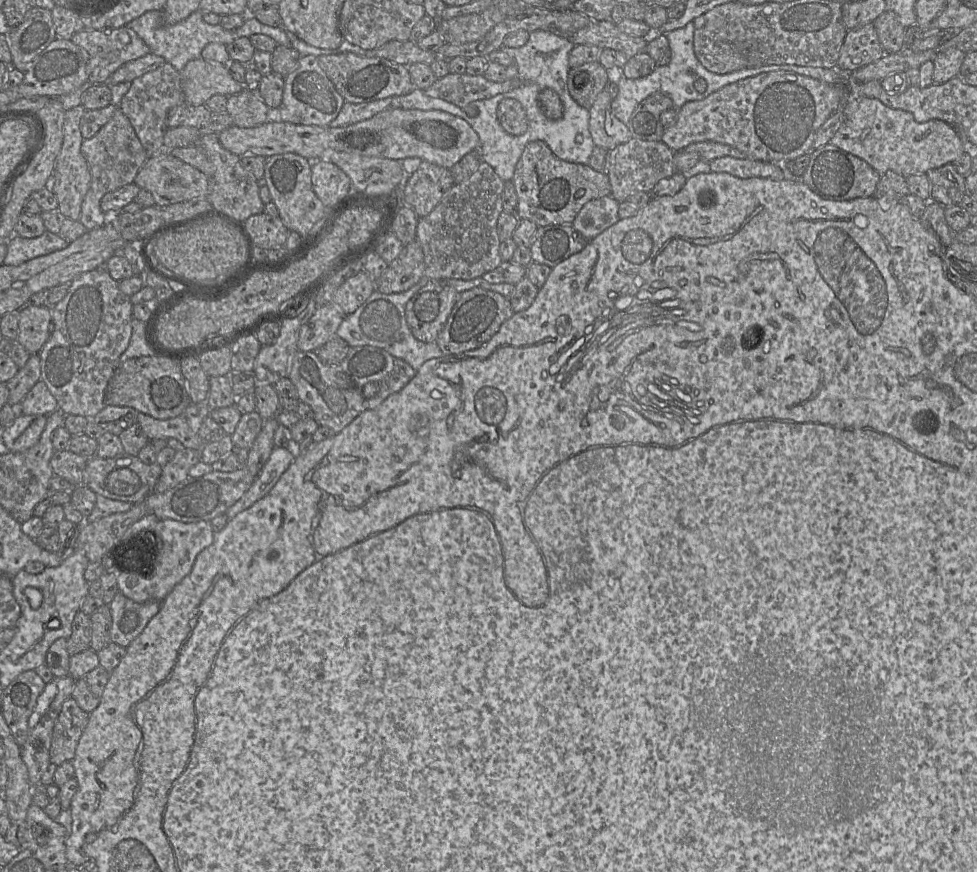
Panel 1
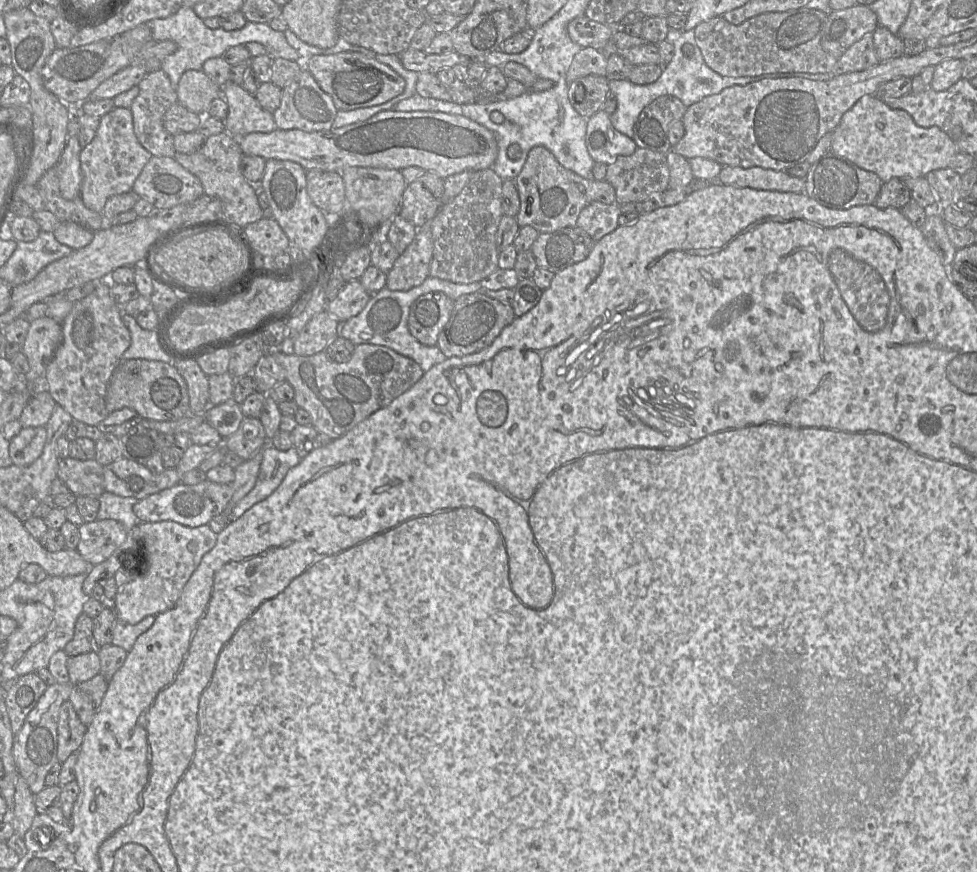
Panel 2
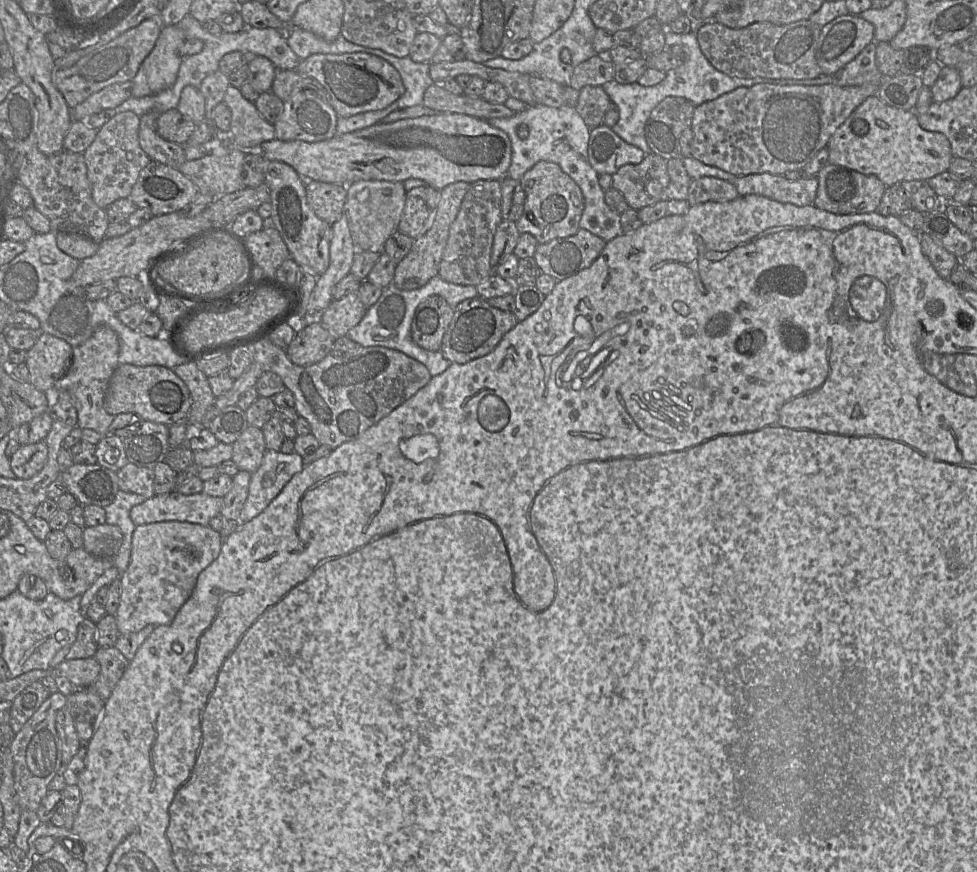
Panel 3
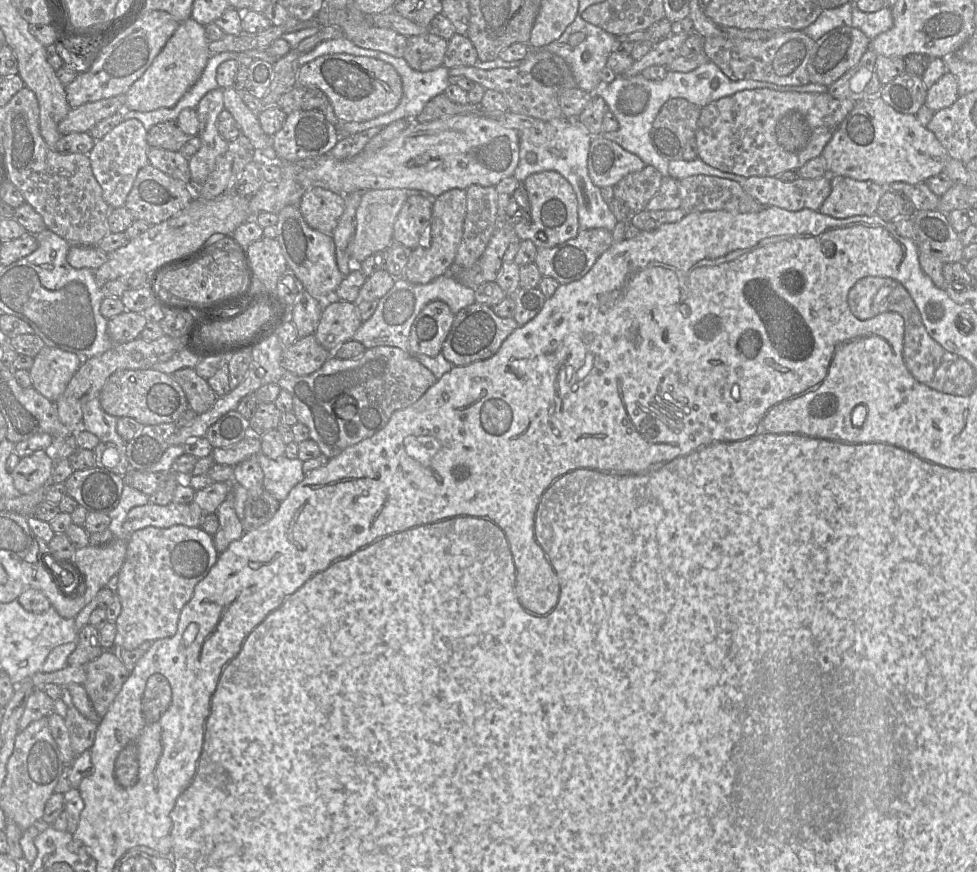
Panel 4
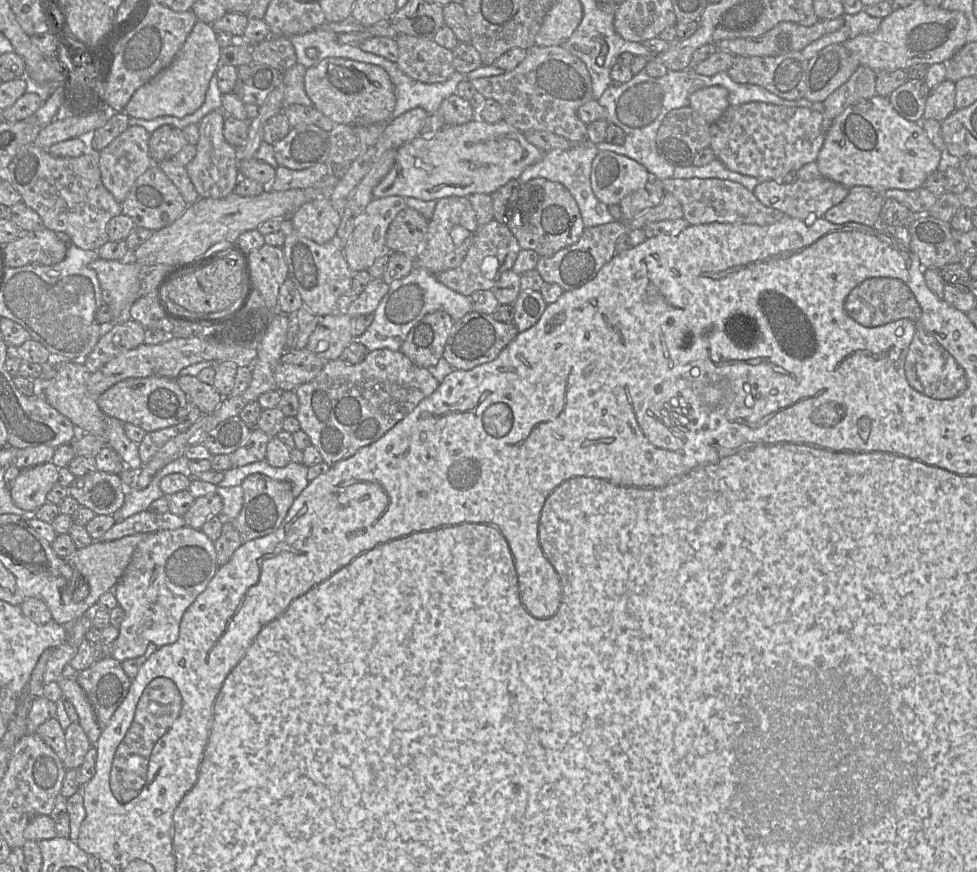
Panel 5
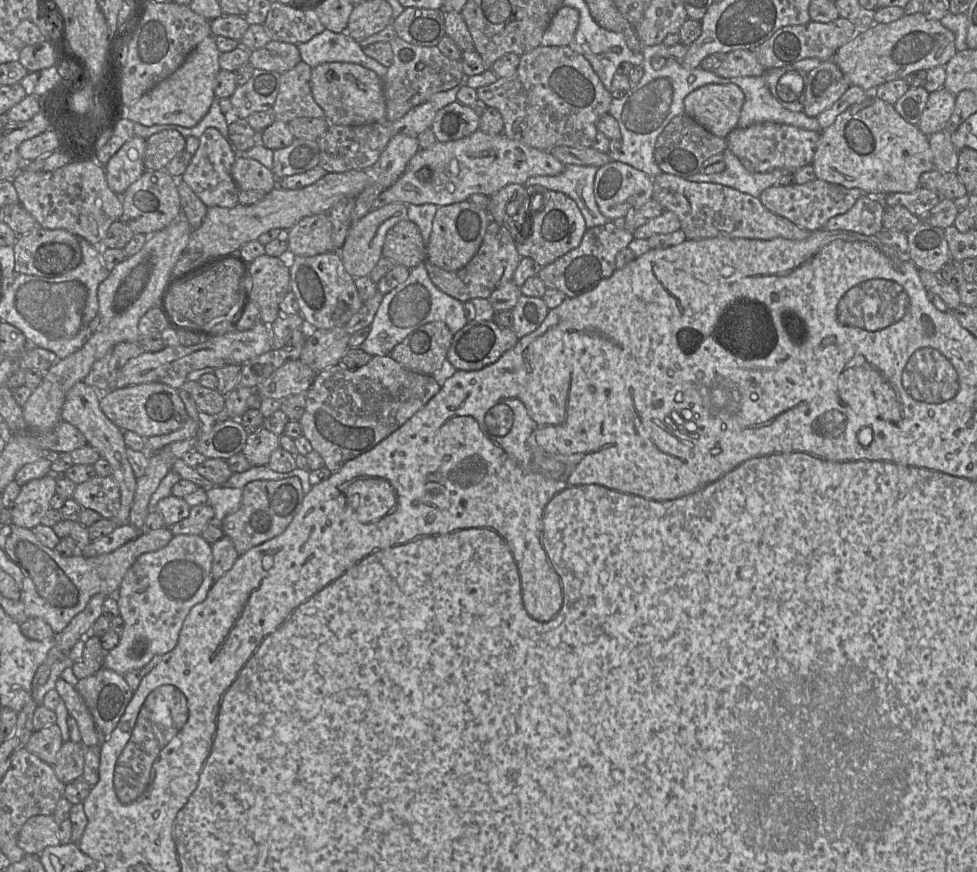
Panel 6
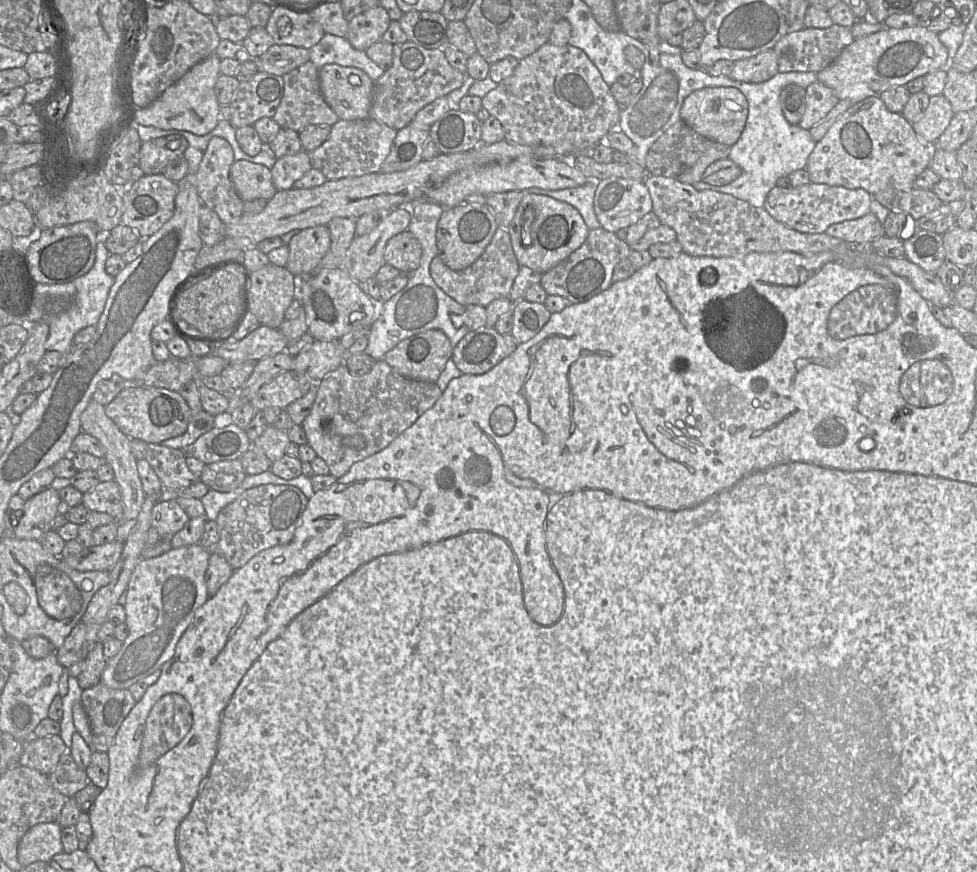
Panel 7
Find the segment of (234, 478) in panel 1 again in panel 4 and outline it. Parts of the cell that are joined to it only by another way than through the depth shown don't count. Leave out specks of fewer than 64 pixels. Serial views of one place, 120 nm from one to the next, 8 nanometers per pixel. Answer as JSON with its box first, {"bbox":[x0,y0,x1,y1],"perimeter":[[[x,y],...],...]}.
{"bbox":[123,501,205,535],"perimeter":[[[193,501],[189,504],[171,502],[161,506],[149,502],[132,508],[123,523],[123,530],[130,535],[148,526],[169,528],[174,525],[200,527],[205,517],[202,509]]]}

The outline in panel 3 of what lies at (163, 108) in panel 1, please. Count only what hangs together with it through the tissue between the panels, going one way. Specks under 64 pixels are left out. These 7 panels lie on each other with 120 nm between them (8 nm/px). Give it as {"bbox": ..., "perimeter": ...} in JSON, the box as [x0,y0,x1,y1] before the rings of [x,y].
{"bbox":[139,112,186,169],"perimeter":[[[148,112],[139,117],[140,147],[150,160],[180,169],[186,161],[183,145],[163,139],[156,131],[156,121],[162,113]]]}

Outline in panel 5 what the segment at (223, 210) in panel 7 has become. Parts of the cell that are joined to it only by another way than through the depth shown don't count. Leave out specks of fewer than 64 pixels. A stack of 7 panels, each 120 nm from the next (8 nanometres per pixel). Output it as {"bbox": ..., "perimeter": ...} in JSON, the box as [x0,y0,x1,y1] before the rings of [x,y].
{"bbox":[185,110,240,198],"perimeter":[[[215,110],[205,115],[198,124],[199,140],[197,152],[185,167],[200,198],[224,198],[234,189],[240,179],[236,148],[229,144],[223,135],[225,112]]]}

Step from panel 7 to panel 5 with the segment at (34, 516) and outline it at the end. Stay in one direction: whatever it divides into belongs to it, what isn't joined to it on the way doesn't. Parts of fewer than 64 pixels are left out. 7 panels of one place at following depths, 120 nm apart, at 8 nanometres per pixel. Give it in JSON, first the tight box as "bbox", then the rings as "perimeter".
{"bbox":[10,461,58,513],"perimeter":[[[51,461],[20,470],[10,489],[14,504],[34,513],[47,502],[48,492],[56,485],[58,469]]]}

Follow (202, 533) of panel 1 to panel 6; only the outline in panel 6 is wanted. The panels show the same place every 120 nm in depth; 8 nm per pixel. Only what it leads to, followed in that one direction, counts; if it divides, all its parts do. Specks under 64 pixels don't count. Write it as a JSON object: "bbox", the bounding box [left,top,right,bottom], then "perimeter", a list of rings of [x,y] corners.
{"bbox":[104,535,215,676],"perimeter":[[[175,535],[165,547],[157,551],[140,555],[125,574],[118,591],[113,595],[118,602],[120,616],[125,622],[125,628],[120,634],[120,641],[118,645],[106,653],[104,667],[124,676],[124,674],[128,671],[144,667],[153,659],[153,657],[157,655],[164,655],[172,651],[178,643],[180,631],[185,618],[187,617],[193,606],[205,600],[210,588],[215,582],[212,576],[212,561],[212,546],[206,540],[204,540],[201,535]]]}

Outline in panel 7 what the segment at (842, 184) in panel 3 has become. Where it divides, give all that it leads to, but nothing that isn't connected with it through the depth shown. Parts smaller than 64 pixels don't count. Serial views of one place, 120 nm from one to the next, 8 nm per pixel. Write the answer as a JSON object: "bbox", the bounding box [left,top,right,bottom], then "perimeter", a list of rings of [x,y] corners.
{"bbox":[825,212,883,246],"perimeter":[[[869,212],[861,218],[833,224],[825,233],[849,244],[870,246],[883,235],[883,225],[872,212]]]}

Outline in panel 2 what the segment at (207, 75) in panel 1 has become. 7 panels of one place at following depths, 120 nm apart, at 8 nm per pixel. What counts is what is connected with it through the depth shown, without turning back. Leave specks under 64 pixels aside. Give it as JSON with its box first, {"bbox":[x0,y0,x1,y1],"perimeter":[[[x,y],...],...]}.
{"bbox":[177,70,222,115],"perimeter":[[[203,70],[185,71],[177,86],[177,102],[198,115],[207,115],[211,102],[220,97],[222,88]]]}

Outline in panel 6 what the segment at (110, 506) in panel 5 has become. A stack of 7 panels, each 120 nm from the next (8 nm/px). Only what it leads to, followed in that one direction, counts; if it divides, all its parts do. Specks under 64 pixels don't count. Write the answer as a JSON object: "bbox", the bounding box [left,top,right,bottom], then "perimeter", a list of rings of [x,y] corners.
{"bbox":[73,475,121,520],"perimeter":[[[96,475],[77,484],[73,498],[84,509],[94,510],[103,518],[113,520],[116,519],[121,504],[120,489],[112,475]]]}

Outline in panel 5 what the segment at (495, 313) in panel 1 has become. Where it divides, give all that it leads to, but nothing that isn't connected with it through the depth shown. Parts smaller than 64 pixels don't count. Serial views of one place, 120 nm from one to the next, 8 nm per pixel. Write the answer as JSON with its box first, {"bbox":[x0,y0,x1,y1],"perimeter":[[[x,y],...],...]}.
{"bbox":[443,311,518,370],"perimeter":[[[470,311],[454,322],[446,341],[443,357],[457,370],[469,370],[495,359],[518,334],[514,323],[496,321],[490,314]]]}

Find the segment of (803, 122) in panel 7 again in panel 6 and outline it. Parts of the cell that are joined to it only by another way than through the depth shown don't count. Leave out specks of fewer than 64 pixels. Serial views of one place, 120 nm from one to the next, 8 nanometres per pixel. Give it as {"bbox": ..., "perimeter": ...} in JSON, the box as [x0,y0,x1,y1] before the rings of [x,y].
{"bbox":[803,59,850,117],"perimeter":[[[832,59],[807,73],[807,88],[803,112],[817,117],[831,107],[849,88],[850,82]]]}

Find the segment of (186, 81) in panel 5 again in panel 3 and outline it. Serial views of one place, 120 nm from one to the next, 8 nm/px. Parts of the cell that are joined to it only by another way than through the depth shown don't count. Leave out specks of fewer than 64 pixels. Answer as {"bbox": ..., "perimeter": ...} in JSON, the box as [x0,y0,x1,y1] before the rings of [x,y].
{"bbox":[132,25,186,96],"perimeter":[[[177,25],[162,27],[153,49],[132,80],[132,96],[155,95],[174,85],[182,61],[179,47],[186,39],[184,31]]]}

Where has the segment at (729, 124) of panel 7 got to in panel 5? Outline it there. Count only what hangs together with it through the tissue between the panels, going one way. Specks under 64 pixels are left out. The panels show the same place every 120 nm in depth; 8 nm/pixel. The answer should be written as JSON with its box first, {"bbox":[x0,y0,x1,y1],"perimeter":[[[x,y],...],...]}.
{"bbox":[689,86,729,125],"perimeter":[[[723,86],[705,87],[691,93],[689,106],[711,125],[729,108],[728,94]]]}

